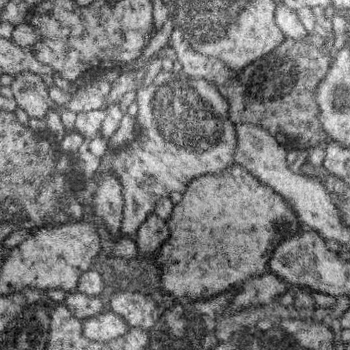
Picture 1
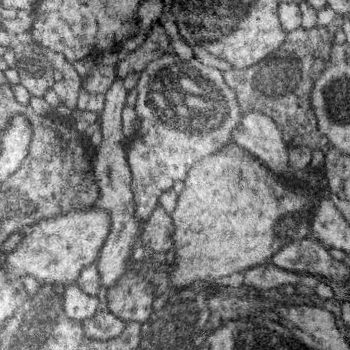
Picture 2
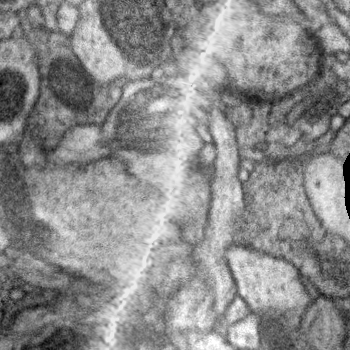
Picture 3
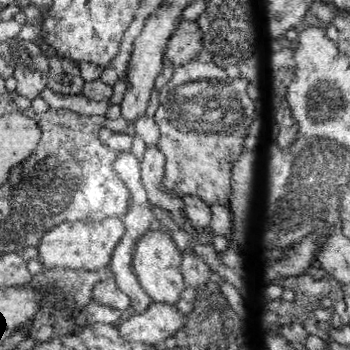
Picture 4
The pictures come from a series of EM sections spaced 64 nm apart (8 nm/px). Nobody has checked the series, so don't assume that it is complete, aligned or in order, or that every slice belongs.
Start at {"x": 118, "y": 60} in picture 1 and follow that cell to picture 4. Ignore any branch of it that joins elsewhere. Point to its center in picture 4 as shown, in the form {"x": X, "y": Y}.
{"x": 92, "y": 8}

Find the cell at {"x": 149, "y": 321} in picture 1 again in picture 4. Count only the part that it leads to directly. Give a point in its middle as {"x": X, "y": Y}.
{"x": 156, "y": 262}

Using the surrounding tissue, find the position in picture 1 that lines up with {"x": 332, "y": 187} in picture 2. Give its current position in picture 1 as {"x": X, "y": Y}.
{"x": 332, "y": 181}

